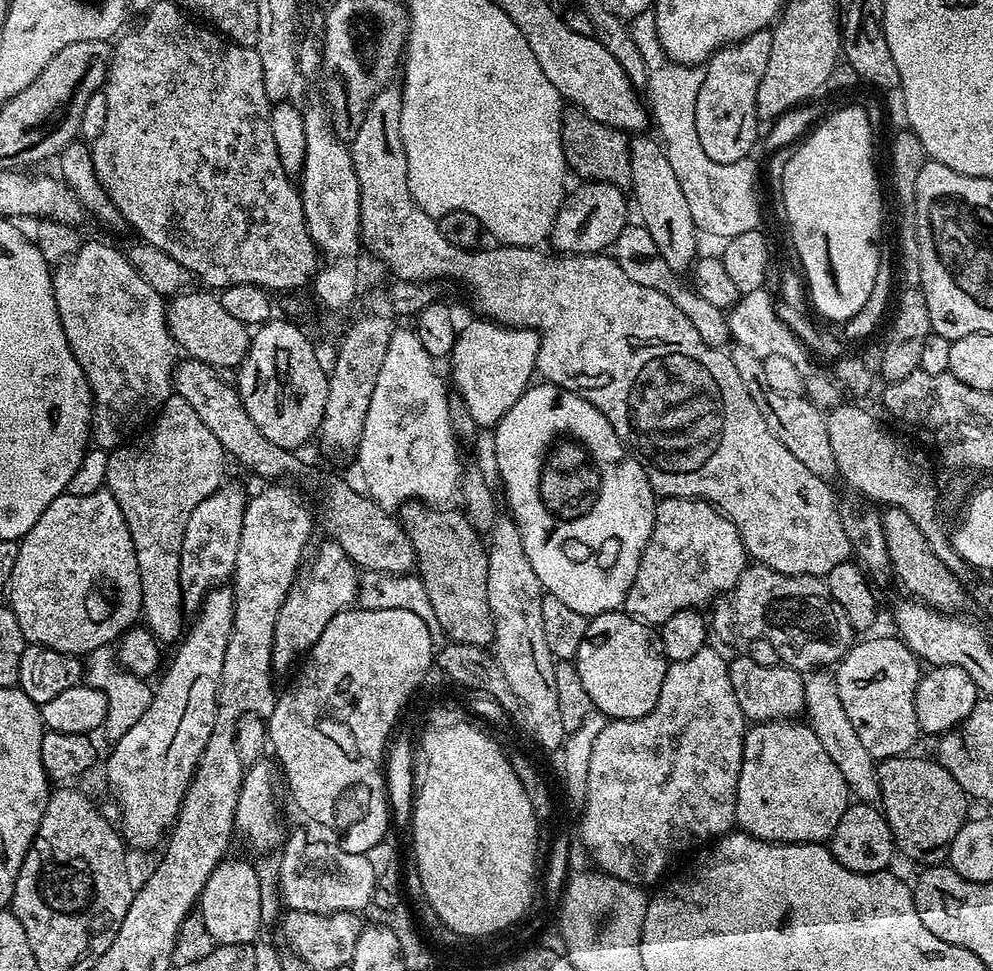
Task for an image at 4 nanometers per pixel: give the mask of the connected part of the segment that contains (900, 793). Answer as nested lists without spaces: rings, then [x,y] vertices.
[[[917,754],[890,756],[876,765],[880,787],[879,807],[892,831],[895,847],[904,856],[917,860],[920,866],[940,866],[947,861],[950,846],[958,830],[970,818],[970,798],[958,782],[935,759],[923,760]]]

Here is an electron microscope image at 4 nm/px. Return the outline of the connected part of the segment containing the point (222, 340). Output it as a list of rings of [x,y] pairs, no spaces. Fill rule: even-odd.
[[[189,290],[180,293],[179,296],[171,297],[167,305],[168,333],[172,335],[177,349],[185,357],[201,360],[217,370],[239,369],[241,362],[246,358],[248,347],[252,344],[253,333],[249,325],[238,322],[238,318],[233,318],[222,307],[219,295],[208,290],[196,291]]]

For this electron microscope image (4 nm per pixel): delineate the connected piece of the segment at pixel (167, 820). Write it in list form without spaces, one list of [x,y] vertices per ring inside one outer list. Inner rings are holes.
[[[221,586],[219,588],[212,589],[212,593],[209,594],[207,598],[204,600],[204,605],[200,607],[200,611],[195,613],[194,620],[196,622],[193,624],[191,623],[190,629],[187,631],[186,637],[179,643],[178,649],[180,650],[176,654],[176,658],[173,660],[172,665],[169,666],[168,669],[165,667],[163,669],[162,675],[164,674],[164,677],[160,680],[160,685],[156,684],[154,691],[152,693],[152,701],[150,704],[146,707],[146,712],[142,714],[140,718],[138,718],[138,722],[135,723],[133,727],[131,727],[124,736],[120,738],[120,740],[115,741],[114,747],[116,748],[113,750],[112,753],[108,756],[108,765],[105,766],[104,772],[106,775],[108,775],[108,784],[110,787],[112,787],[112,792],[114,795],[116,795],[116,800],[118,803],[120,803],[120,824],[118,820],[118,828],[119,831],[122,833],[124,837],[124,843],[127,845],[129,849],[132,848],[152,848],[155,846],[156,843],[163,841],[165,837],[167,837],[171,827],[173,824],[176,823],[176,818],[180,814],[180,807],[182,806],[182,802],[184,801],[184,795],[186,794],[186,790],[188,789],[188,783],[192,781],[192,776],[196,773],[196,763],[200,760],[200,755],[202,754],[202,750],[206,750],[206,742],[208,739],[210,739],[210,730],[214,730],[214,718],[216,717],[216,699],[218,698],[218,686],[220,685],[220,679],[222,678],[222,662],[226,662],[226,642],[230,642],[230,630],[234,626],[234,602],[232,601],[232,589],[228,586]]]

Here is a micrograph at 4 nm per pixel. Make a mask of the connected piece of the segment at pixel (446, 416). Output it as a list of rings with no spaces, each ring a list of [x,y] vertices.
[[[414,334],[393,335],[374,398],[370,398],[370,410],[366,410],[364,436],[354,453],[364,479],[363,491],[390,513],[409,502],[444,506],[458,492],[462,471],[456,457],[458,437],[450,422],[449,389],[436,368],[437,361],[426,354]]]

